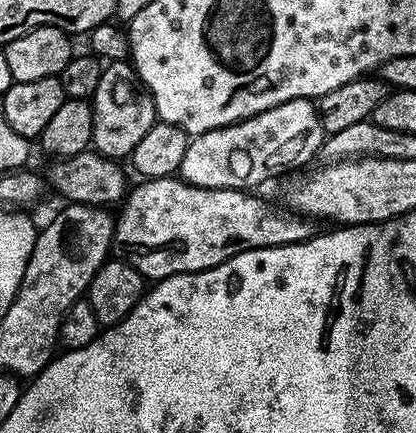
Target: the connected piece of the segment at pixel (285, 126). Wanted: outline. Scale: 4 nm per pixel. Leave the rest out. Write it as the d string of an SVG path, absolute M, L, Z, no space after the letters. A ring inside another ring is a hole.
M308 99L284 101L284 105L276 105L272 109L264 109L264 113L256 113L239 123L233 123L220 129L212 129L203 135L195 135L189 140L187 152L179 165L177 174L186 183L204 189L258 189L265 179L274 179L285 173L289 167L305 168L313 155L321 152L326 141L326 132L322 130L322 122L318 117L317 106Z

